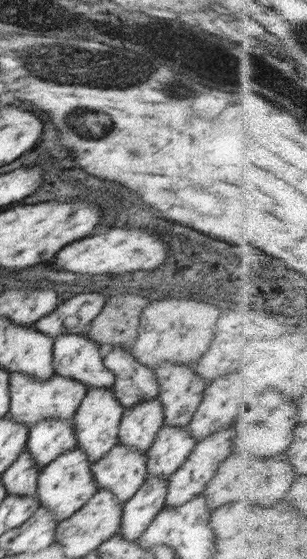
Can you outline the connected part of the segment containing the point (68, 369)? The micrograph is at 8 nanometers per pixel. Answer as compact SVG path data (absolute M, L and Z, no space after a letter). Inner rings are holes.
M85 333L77 334L62 334L54 339L54 352L53 352L53 366L54 375L63 376L81 384L85 385L88 389L111 389L114 384L113 373L105 367L103 363L104 347L101 344L93 342L87 338Z

